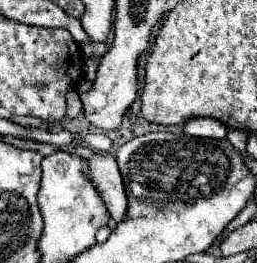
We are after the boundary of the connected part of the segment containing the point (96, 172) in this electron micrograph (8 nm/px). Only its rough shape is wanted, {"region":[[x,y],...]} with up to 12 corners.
{"region":[[109,154],[89,158],[89,178],[115,222],[125,220],[127,194]]}

